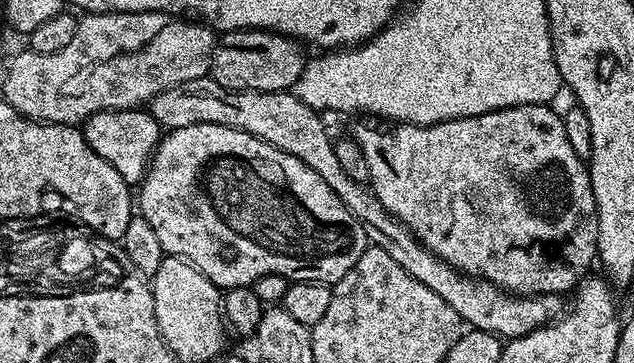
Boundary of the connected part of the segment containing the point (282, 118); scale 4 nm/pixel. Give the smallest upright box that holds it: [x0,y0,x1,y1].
[149,75,565,339]

